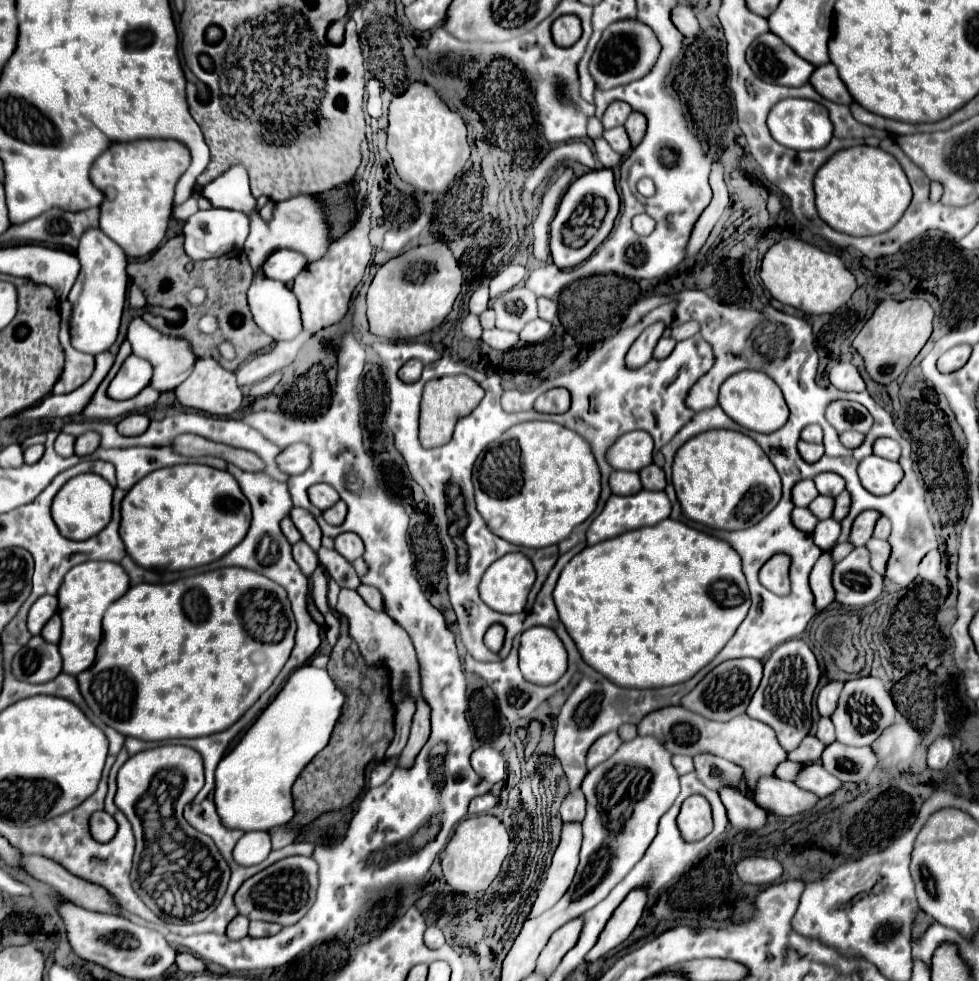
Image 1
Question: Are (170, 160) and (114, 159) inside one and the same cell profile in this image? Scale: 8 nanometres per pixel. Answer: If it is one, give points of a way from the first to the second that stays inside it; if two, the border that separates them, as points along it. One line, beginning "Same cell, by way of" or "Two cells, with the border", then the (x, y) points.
Same cell, by way of (142, 163)

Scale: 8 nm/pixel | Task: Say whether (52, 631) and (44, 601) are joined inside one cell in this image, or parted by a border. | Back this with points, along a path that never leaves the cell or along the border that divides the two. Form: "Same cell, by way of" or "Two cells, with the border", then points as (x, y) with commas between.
Two cells, with the border (41, 635), (41, 632), (43, 631), (45, 624), (47, 624), (47, 622), (56, 613), (58, 613)

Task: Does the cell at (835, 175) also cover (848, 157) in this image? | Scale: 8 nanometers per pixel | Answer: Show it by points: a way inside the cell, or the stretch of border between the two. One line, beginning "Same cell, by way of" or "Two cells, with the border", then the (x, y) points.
Same cell, by way of (840, 166)

